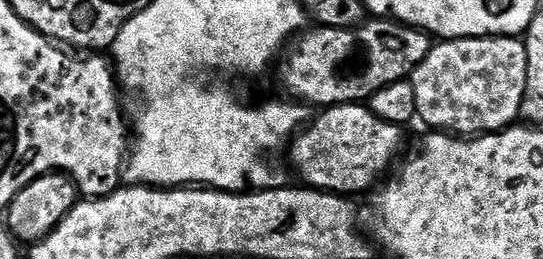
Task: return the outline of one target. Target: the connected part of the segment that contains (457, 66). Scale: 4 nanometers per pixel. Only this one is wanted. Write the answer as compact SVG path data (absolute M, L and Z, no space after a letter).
M454 37L433 44L432 49L418 63L410 78L414 96L418 98L416 116L432 131L453 135L483 135L498 133L520 117L526 87L526 47L514 37Z

